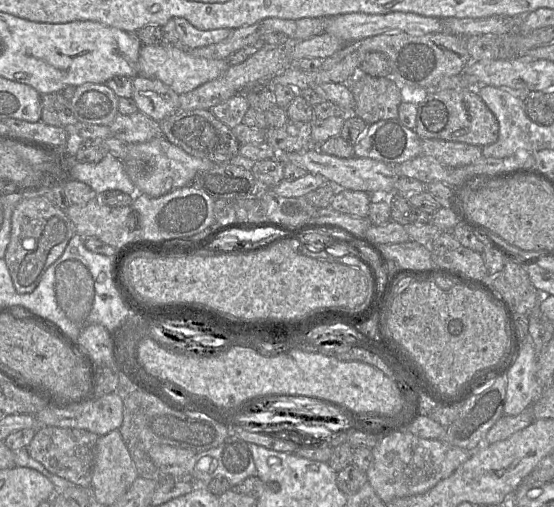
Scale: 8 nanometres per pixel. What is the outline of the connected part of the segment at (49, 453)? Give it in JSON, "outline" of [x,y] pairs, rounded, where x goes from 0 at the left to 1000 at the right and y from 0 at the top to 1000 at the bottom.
{"outline":[[[74,840],[47,882],[56,903],[70,911],[90,933],[130,951],[135,957],[161,963],[166,945],[166,911],[170,882],[179,860],[152,846]]]}

